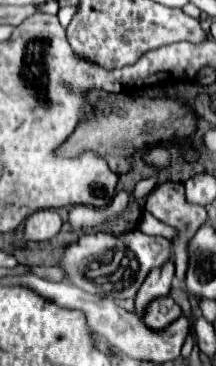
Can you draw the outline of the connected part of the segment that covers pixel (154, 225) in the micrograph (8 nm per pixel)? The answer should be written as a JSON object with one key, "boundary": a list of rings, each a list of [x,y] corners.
{"boundary":[[[144,212],[142,218],[140,218],[140,230],[142,230],[144,234],[158,234],[158,236],[164,236],[164,238],[168,238],[168,240],[172,240],[174,234],[176,234],[176,230],[172,230],[170,226],[164,226],[160,220],[156,220],[156,218],[154,218],[152,214],[148,214],[148,212]]]}

